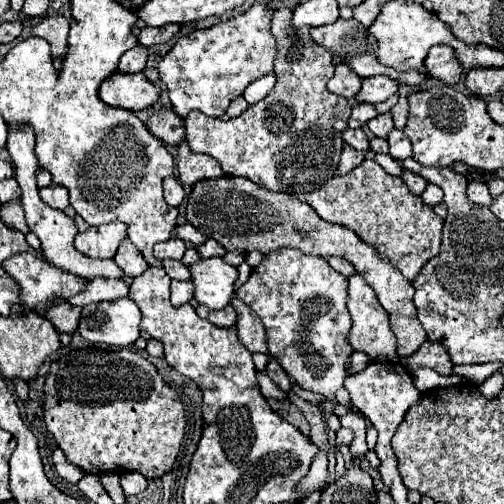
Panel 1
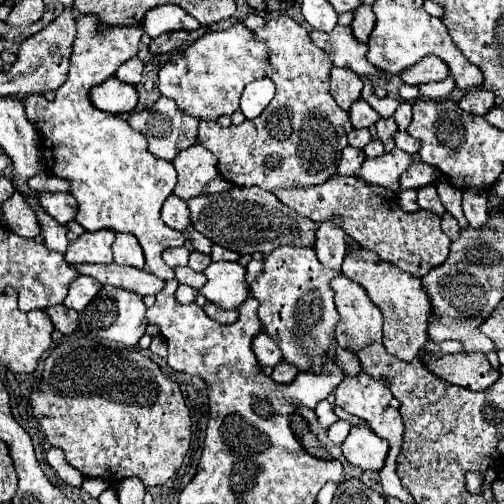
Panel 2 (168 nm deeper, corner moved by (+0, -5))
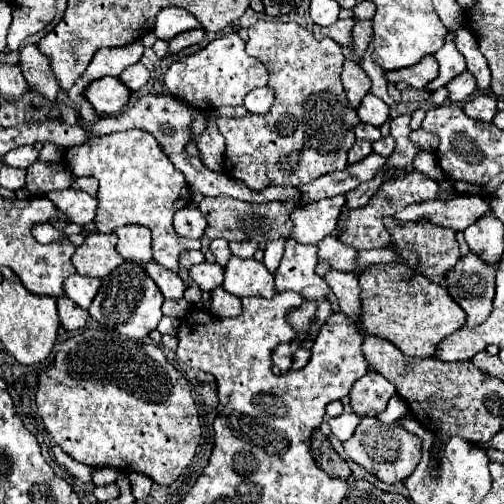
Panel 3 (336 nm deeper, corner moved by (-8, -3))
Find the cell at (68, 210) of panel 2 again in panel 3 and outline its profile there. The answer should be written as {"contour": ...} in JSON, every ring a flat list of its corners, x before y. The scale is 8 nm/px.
{"contour":[[62,189,62,191,50,191,46,197,48,197,60,211,64,211,72,223,88,225,90,221,96,219,98,201,96,201,96,197,88,195,86,191]]}

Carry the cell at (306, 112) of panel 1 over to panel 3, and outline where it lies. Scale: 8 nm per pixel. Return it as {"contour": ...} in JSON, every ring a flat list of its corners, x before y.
{"contour":[[258,21,248,29,246,53,262,61,268,69,268,87,274,91,274,105,264,115,246,113,240,119,218,119,218,131,226,139,226,157,222,171,242,181,252,191,262,191,266,187,278,185,300,185,318,179,320,175,342,171,346,163,346,155,354,145,354,127,360,123,356,111,350,107,346,93,340,83,344,53,342,47,332,39,314,39,312,31,300,27,298,23,282,23,282,21]]}

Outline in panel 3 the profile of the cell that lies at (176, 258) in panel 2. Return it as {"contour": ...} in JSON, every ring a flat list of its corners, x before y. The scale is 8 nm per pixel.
{"contour":[[184,251,180,255,180,267,184,267,184,269,190,269,192,265,198,265,198,263,204,263,202,251]]}

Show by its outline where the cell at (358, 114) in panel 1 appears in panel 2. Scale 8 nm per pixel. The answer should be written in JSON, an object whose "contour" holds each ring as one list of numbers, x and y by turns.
{"contour":[[358,99,348,113,350,113,350,119,352,119,354,129,370,127,370,125,374,125,380,119,380,115,364,99]]}

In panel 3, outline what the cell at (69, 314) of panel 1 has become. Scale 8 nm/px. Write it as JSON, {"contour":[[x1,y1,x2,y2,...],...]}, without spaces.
{"contour":[[68,297,58,299,58,313,60,313,60,323,66,331,82,329,90,317,88,311,76,307,76,303,72,303]]}

